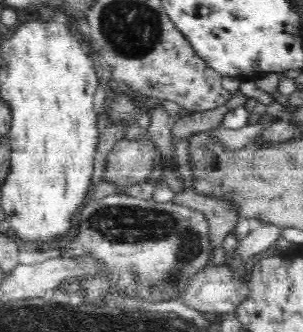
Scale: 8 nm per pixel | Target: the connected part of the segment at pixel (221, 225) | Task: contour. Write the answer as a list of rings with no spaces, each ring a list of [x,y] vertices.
[[[190,187],[177,191],[171,198],[171,202],[200,211],[206,216],[213,254],[210,262],[204,267],[222,265],[227,259],[222,250],[222,242],[234,230],[236,223],[241,220],[234,205],[228,199],[201,195]]]

